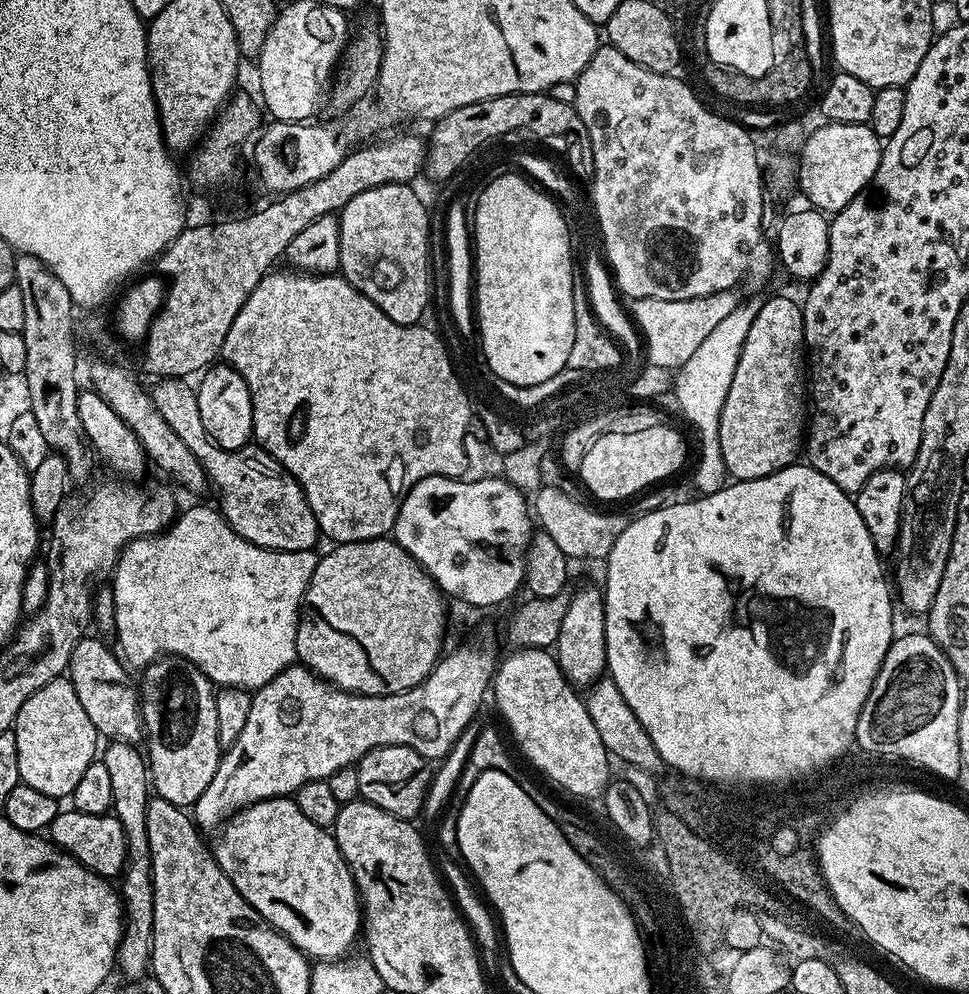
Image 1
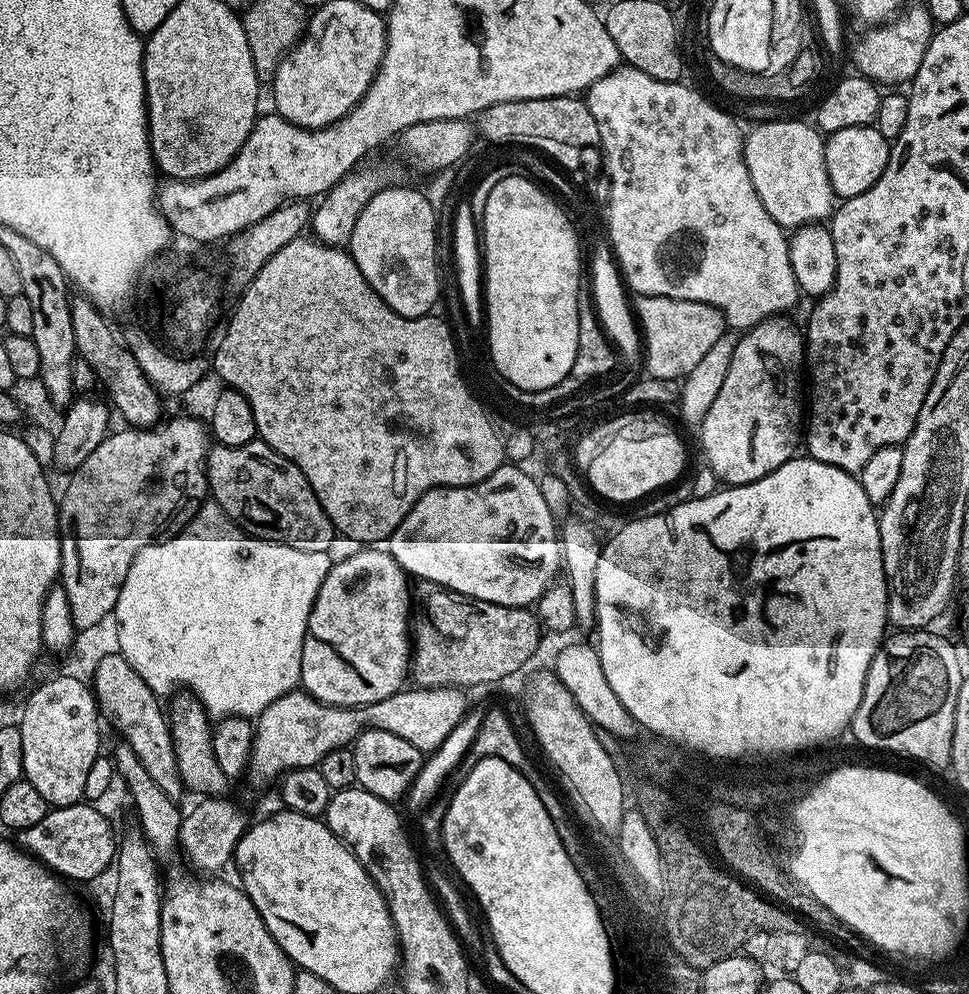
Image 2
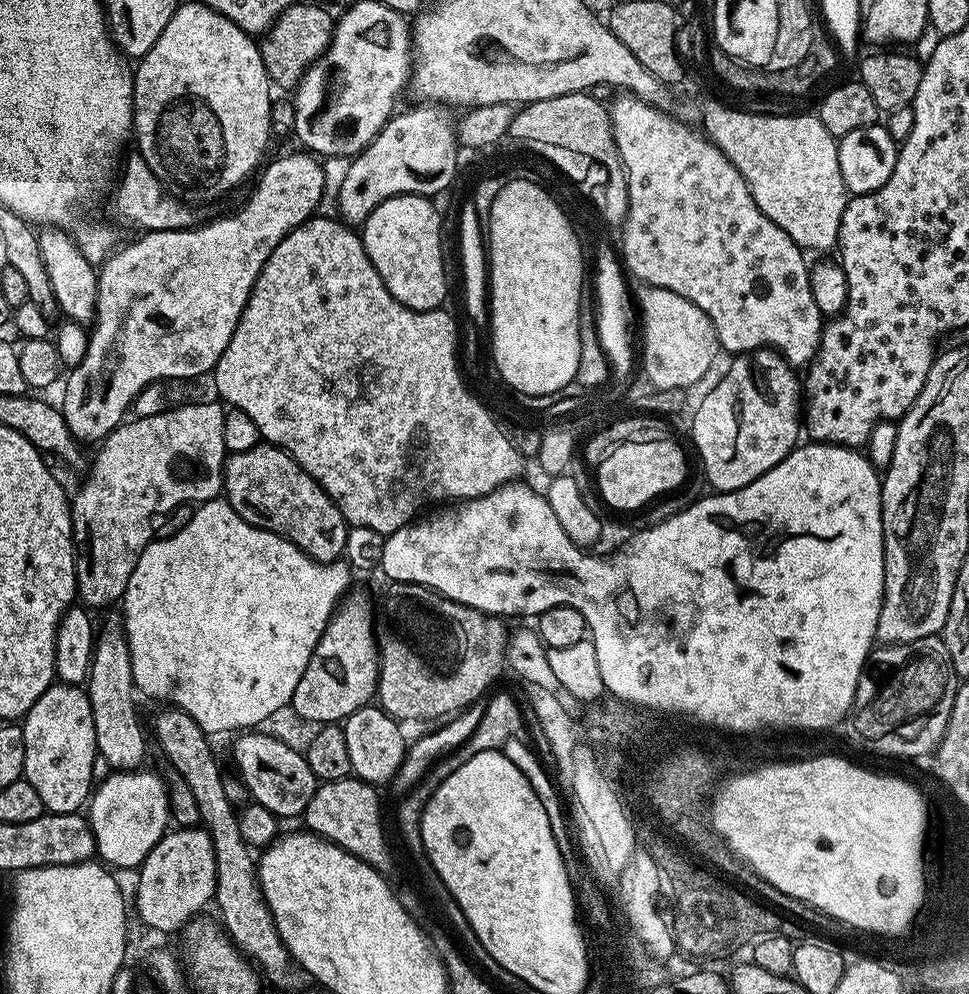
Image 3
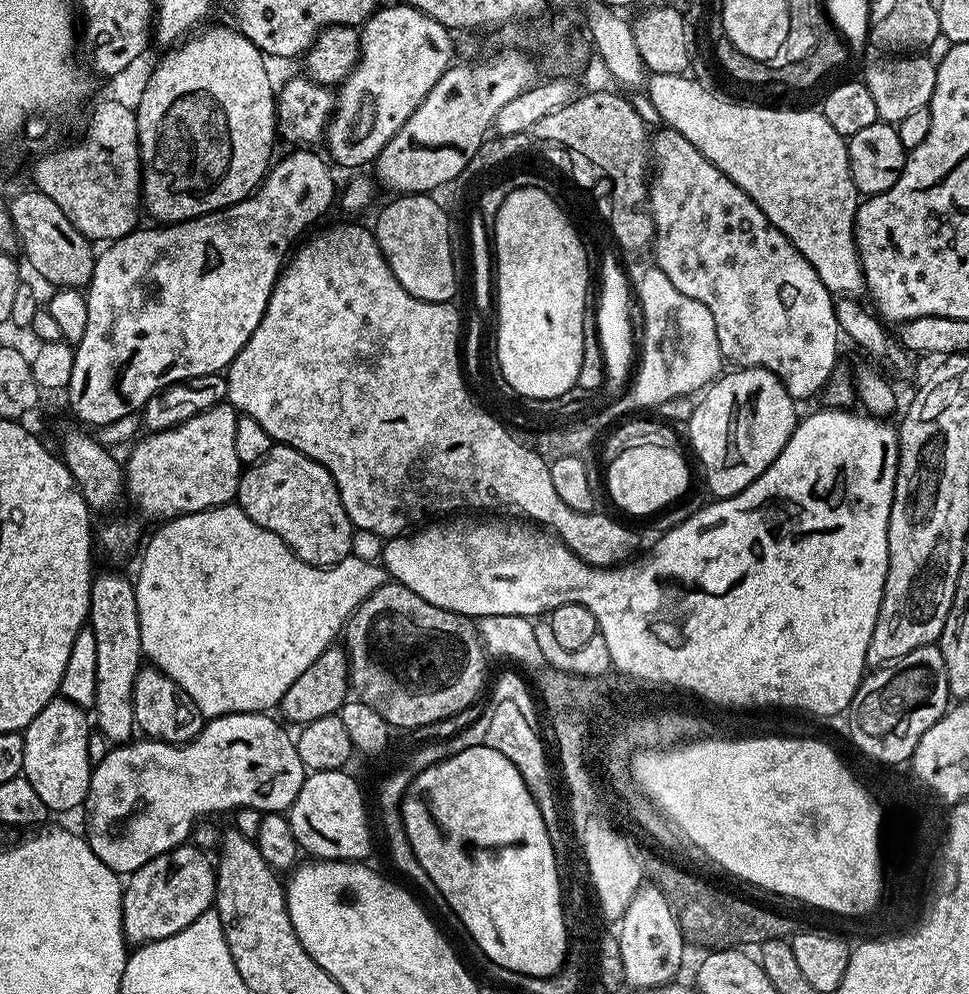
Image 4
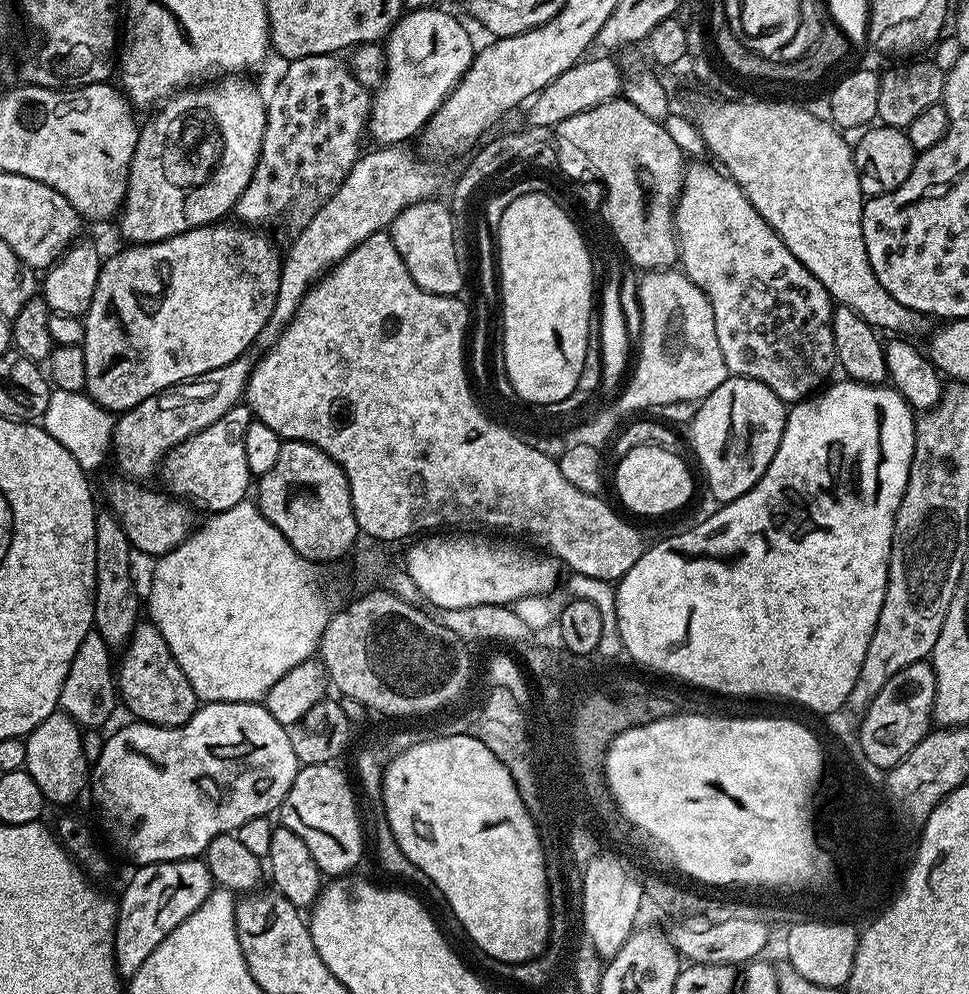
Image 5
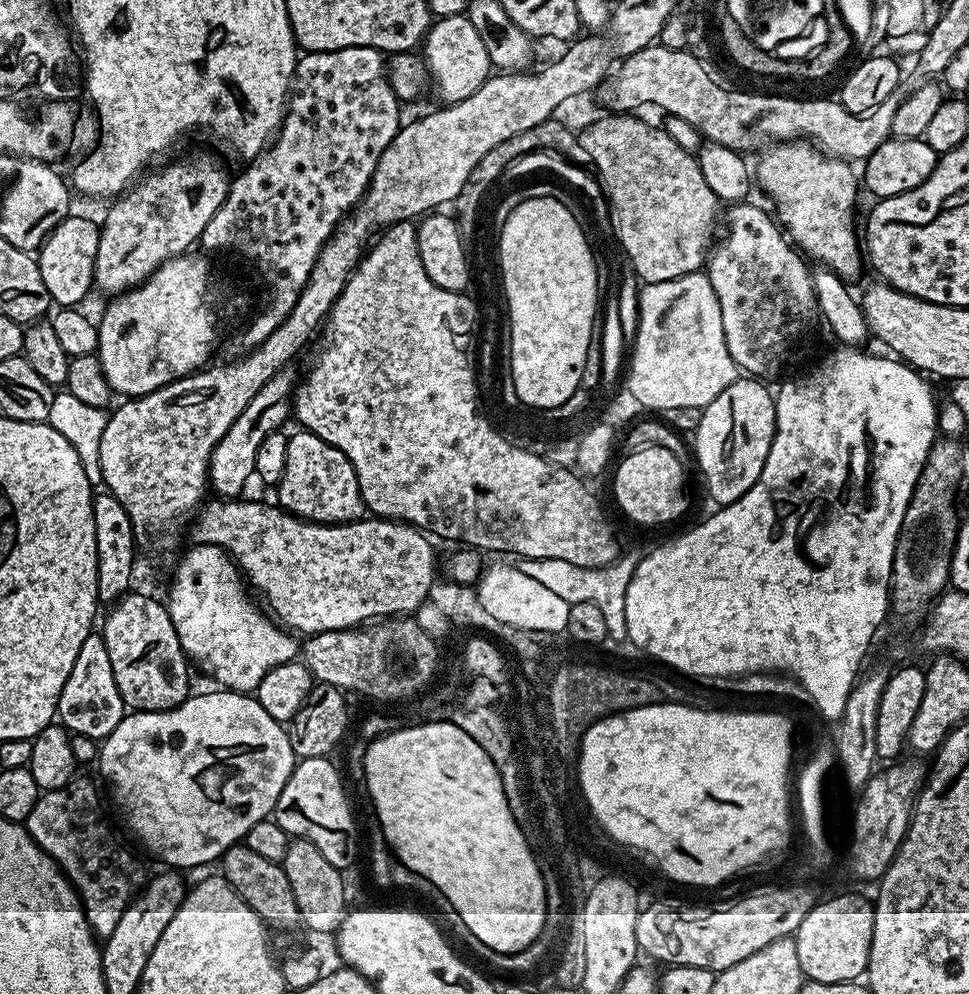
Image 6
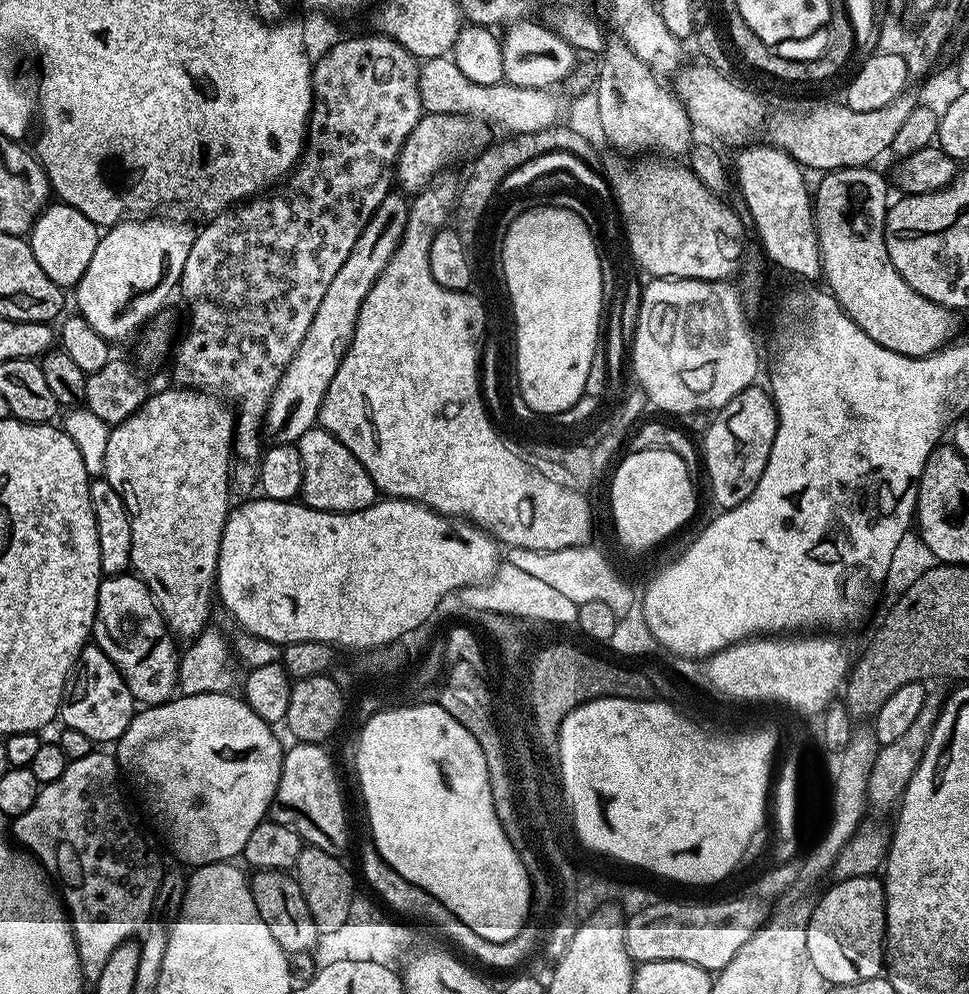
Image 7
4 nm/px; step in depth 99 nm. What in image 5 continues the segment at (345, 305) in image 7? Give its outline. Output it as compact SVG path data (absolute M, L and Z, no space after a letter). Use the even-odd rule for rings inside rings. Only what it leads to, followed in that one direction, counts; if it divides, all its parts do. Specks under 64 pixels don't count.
M247 403L235 404L230 411L222 414L222 418L218 418L218 422L172 449L166 460L171 495L188 502L197 500L202 507L208 508L209 513L225 512L230 510L230 506L238 506L238 502L249 495L250 473L244 439L253 421L252 409Z

